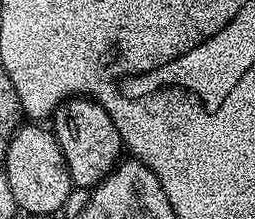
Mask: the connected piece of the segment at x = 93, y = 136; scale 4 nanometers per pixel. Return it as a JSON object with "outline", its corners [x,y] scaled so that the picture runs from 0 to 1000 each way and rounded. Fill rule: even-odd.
{"outline":[[[306,434],[286,452],[263,452],[212,502],[204,521],[208,603],[227,635],[227,662],[243,676],[243,703],[259,712],[259,758],[278,795],[384,790],[412,799],[447,767],[482,694],[486,658],[459,580],[439,562],[424,507],[388,479],[380,461]]]}

